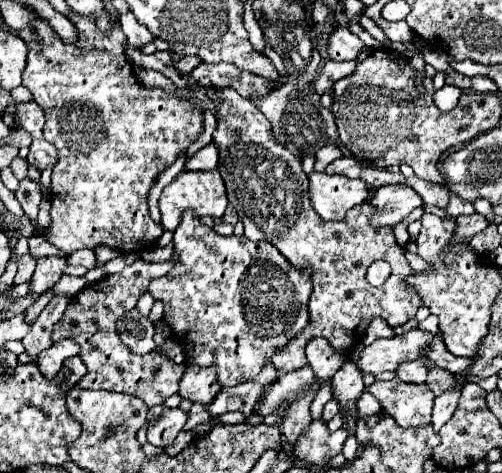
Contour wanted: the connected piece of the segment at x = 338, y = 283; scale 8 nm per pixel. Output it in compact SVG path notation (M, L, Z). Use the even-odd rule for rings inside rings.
M232 88L214 90L220 98L212 98L218 124L212 142L220 150L218 170L224 178L228 200L244 224L244 236L248 240L266 240L274 244L294 266L310 266L314 272L308 326L272 356L278 376L306 364L304 348L312 338L322 336L334 346L334 350L348 350L350 344L360 342L364 330L376 316L382 316L392 326L414 318L422 300L404 282L414 270L404 258L404 248L398 246L394 238L394 228L372 228L370 214L374 210L368 202L352 208L342 222L324 222L316 210L312 210L308 176L302 170L300 156L276 142L270 122L260 110L256 110L256 106L252 106L252 102ZM376 260L392 264L392 274L380 288L370 286L366 280L366 270Z

